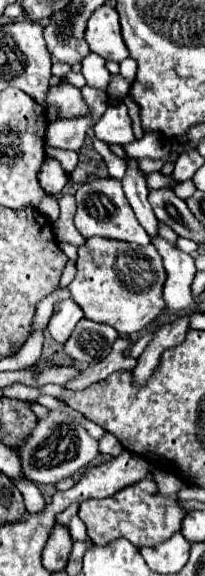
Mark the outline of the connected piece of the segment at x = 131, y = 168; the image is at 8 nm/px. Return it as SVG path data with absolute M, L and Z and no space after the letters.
M130 159L128 161L128 169L126 169L126 175L122 179L122 185L124 185L124 193L140 221L140 225L150 233L150 235L156 235L158 233L158 219L154 217L152 213L152 207L148 203L148 187L146 187L146 175L144 171L138 167L138 161L136 159Z

